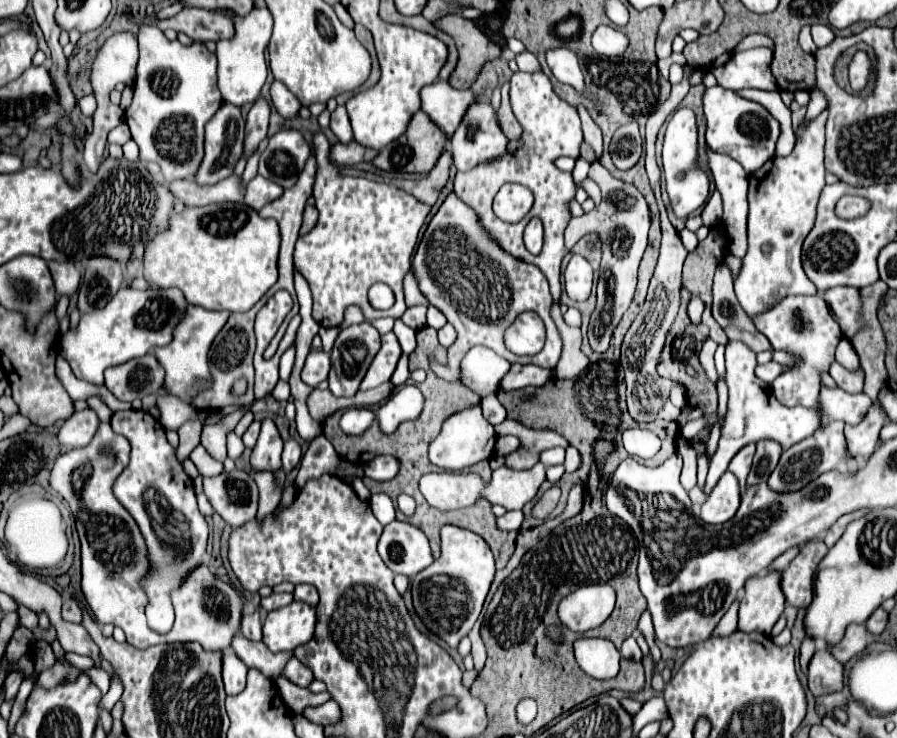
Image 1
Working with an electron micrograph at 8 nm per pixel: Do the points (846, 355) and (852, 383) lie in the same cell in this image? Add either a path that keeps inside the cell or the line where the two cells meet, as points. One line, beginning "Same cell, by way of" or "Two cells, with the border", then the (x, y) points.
Two cells, with the border (836, 360), (839, 363), (841, 363), (843, 367), (846, 367), (848, 370), (855, 370), (858, 369), (858, 366), (860, 366)

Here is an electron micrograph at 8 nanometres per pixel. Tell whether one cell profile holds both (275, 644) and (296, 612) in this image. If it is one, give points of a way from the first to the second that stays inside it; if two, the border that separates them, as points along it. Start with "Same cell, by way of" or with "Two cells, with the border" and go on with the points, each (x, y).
Same cell, by way of (288, 638)

